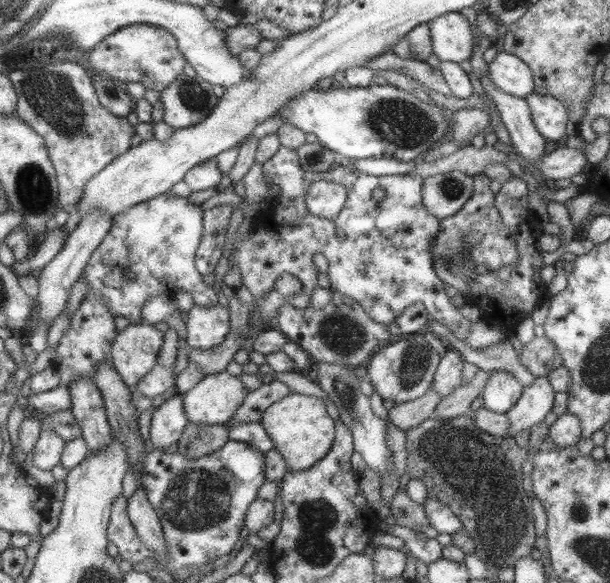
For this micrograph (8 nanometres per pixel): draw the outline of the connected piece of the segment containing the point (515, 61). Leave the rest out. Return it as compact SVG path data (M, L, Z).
M499 48L487 68L495 88L521 99L533 92L531 69L517 56Z

